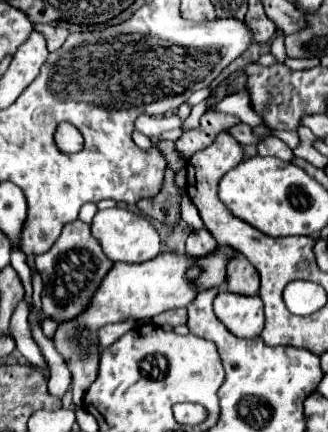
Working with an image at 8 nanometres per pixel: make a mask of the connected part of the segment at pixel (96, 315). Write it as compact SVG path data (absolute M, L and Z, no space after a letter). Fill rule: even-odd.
M230 247L218 249L210 255L206 255L200 261L194 261L184 255L176 253L162 253L146 263L140 265L128 265L128 263L114 263L110 273L104 277L100 283L100 289L96 289L96 297L88 301L88 309L76 317L76 321L64 321L64 325L58 323L58 329L52 337L52 343L56 351L64 357L70 373L72 373L72 393L74 393L74 403L80 407L84 393L88 391L88 385L96 381L98 373L98 361L100 361L100 351L98 351L98 329L108 325L108 323L118 323L118 321L140 321L140 319L152 319L160 315L162 311L168 309L178 309L186 307L198 289L210 289L210 287L222 287L226 283L226 263L230 257L234 257L236 251ZM188 265L200 265L204 271L196 279L196 283L188 283L186 269Z

